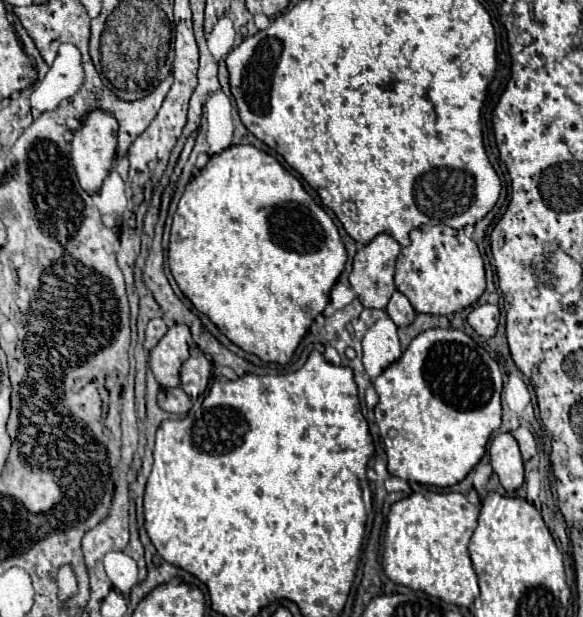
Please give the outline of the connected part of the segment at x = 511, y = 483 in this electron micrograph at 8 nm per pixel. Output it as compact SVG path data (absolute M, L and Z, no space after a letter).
M511 433L495 435L489 447L489 457L501 485L509 493L519 489L523 483L523 459L515 437Z

